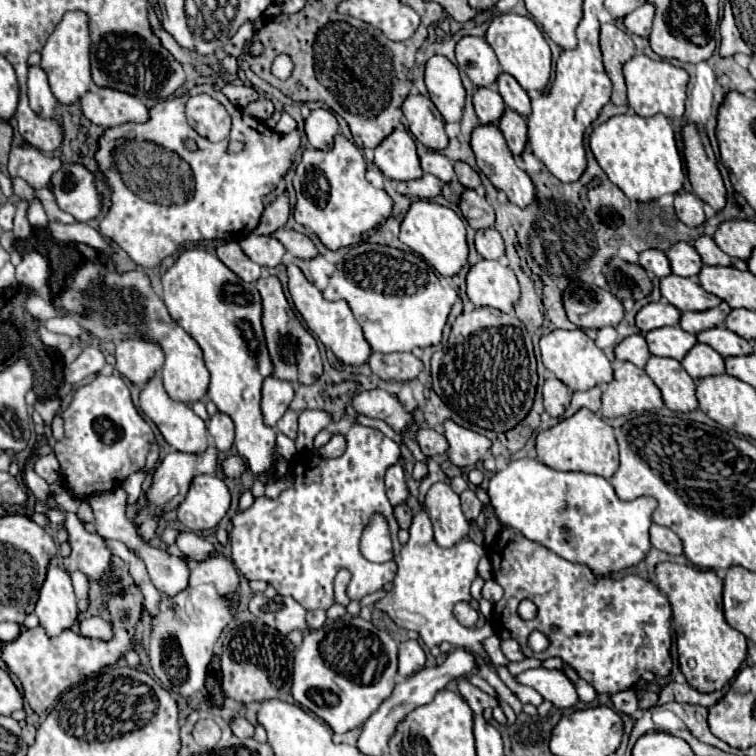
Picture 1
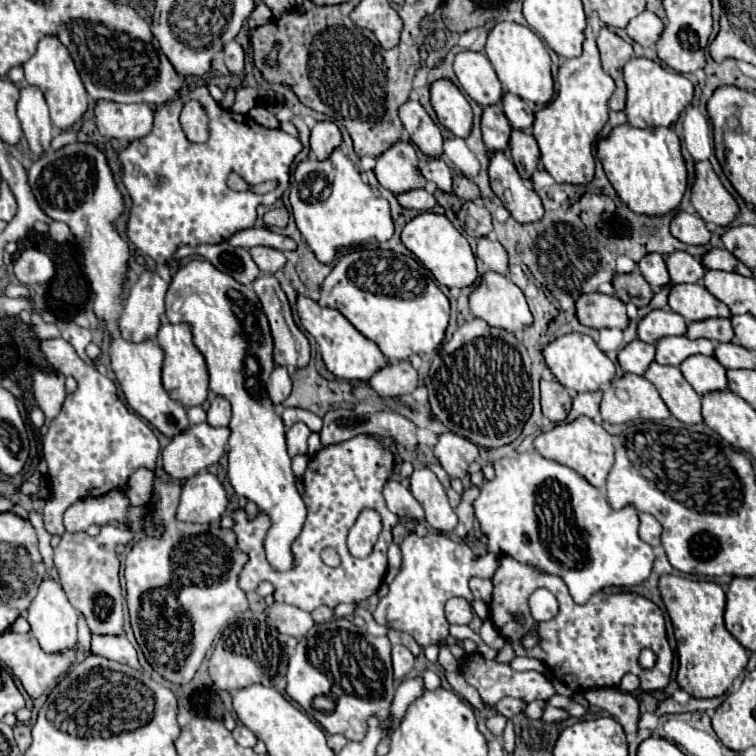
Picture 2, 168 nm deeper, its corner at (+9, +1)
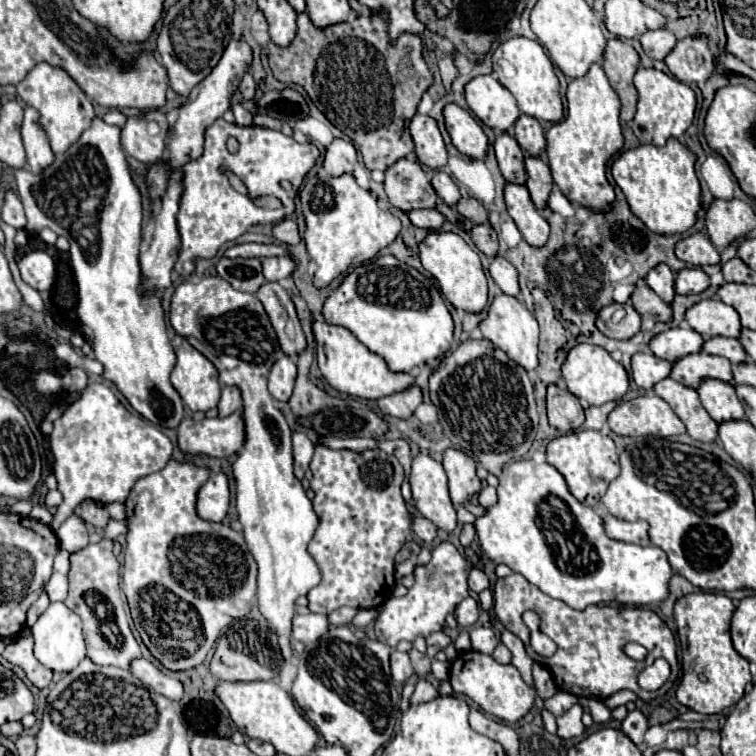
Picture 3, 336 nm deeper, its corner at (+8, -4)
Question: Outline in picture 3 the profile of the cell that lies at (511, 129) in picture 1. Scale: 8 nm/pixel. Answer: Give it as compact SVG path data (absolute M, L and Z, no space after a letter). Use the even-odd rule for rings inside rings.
M527 156L525 158L525 170L527 170L527 190L531 192L531 198L535 202L537 208L547 204L547 196L551 192L553 180L551 180L551 172L549 166L543 158L535 158L535 156Z

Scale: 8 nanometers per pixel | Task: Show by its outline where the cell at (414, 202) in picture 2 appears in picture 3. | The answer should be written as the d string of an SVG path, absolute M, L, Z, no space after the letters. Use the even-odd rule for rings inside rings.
M421 208L421 210L411 210L409 220L425 230L439 230L441 224L445 222L445 216L441 212L437 212L435 208Z

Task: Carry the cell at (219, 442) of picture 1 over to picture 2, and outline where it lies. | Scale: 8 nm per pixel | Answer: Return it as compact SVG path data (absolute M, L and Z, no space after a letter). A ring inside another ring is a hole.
M214 397L210 409L208 409L208 423L214 427L224 427L230 423L232 409L230 403L224 397Z

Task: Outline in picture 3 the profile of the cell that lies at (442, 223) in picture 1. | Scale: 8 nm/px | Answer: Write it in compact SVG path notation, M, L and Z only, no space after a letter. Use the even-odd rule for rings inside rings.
M435 230L429 232L421 244L419 244L419 260L423 268L433 274L433 278L439 282L439 288L443 296L455 306L465 312L481 312L487 304L487 278L481 268L481 260L477 252L455 232L443 232Z

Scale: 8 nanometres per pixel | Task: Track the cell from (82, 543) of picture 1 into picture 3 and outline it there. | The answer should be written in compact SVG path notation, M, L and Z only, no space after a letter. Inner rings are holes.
M103 538L97 544L89 544L77 552L71 552L69 560L69 594L65 604L83 620L87 656L101 666L111 664L117 668L129 668L129 660L141 656L141 650L127 622L125 596L119 588L119 562L113 556L113 540Z

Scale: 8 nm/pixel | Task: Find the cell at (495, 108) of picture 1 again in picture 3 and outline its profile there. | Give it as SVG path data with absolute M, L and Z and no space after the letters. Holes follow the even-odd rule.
M499 132L495 138L495 156L501 168L501 174L507 182L525 184L525 166L523 166L523 150L517 140L509 132Z

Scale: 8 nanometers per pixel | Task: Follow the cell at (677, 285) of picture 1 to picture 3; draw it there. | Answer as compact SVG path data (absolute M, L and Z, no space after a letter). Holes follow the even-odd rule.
M717 296L709 298L709 300L699 300L691 308L687 308L685 320L705 340L709 336L717 336L717 334L737 338L739 330L741 330L737 312Z

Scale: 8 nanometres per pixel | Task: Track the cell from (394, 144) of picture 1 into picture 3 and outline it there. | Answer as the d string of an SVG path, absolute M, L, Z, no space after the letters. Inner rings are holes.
M401 158L385 170L385 192L389 202L403 210L433 208L437 194L415 158Z

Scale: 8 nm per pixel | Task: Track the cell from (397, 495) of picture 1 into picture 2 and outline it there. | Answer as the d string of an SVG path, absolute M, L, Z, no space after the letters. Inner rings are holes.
M390 479L384 487L384 499L388 503L388 509L396 513L402 519L410 519L416 523L424 523L424 509L414 499L410 489L402 487L398 481Z

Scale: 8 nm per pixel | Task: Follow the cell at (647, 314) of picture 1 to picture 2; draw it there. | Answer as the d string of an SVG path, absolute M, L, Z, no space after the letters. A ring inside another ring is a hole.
M658 309L646 315L638 325L638 339L644 343L658 343L662 337L686 335L686 319L674 311Z

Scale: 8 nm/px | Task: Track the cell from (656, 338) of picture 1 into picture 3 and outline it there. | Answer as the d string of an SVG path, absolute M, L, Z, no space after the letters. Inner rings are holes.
M695 352L679 358L677 362L673 362L669 376L679 382L685 382L685 386L691 388L697 388L705 376L719 378L733 384L731 362L725 360L723 356L713 356L705 352Z

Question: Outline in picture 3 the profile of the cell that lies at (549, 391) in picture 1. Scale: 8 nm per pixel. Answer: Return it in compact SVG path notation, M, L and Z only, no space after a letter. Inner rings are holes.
M555 384L547 388L547 416L549 424L561 432L575 430L585 420L579 400L571 392Z

